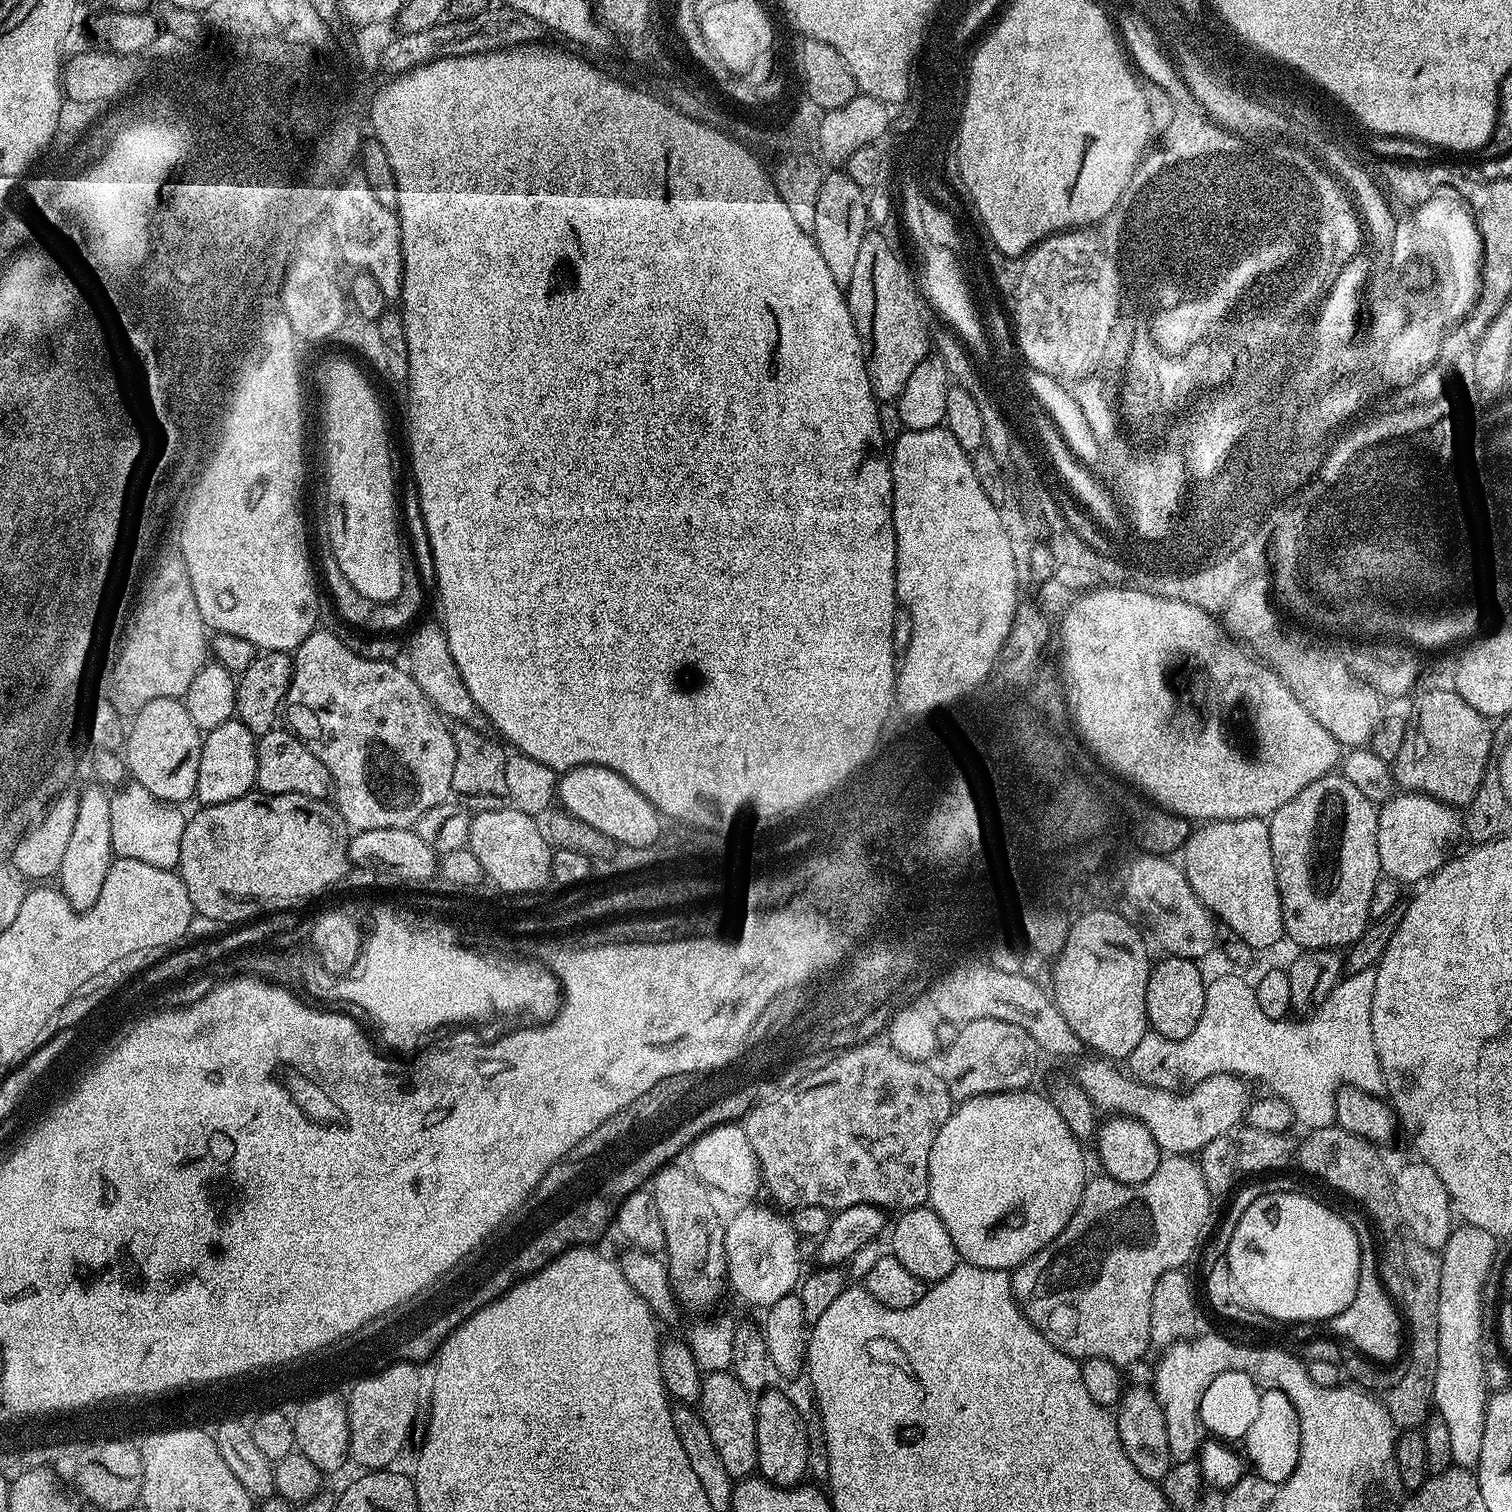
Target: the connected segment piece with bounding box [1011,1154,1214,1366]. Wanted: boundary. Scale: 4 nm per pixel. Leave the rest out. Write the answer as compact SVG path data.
M1165 1155L1158 1170L1144 1184L1124 1184L1113 1176L1099 1175L1089 1179L1074 1218L1066 1222L1066 1230L1011 1273L1012 1293L1024 1317L1058 1351L1084 1360L1106 1358L1127 1366L1150 1351L1154 1284L1166 1271L1183 1269L1184 1263L1195 1254L1212 1220L1214 1197L1204 1171L1191 1155Z

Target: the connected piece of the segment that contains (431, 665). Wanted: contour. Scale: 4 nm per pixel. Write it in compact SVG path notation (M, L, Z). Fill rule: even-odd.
M439 623L424 624L413 634L412 641L408 644L406 668L418 682L422 694L426 694L428 701L441 716L457 724L468 724L471 728L484 730L489 727L488 719L480 713L480 707L474 702L474 698L470 698L470 690L466 690L466 682L462 682L458 666L454 666L448 639Z

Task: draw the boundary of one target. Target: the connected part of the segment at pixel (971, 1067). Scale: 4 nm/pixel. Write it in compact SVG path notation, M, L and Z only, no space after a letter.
M975 1019L961 1025L952 1047L945 1051L942 1075L955 1101L990 1093L1021 1091L1036 1072L1040 1051L1034 1038L1014 1023L1001 1019Z

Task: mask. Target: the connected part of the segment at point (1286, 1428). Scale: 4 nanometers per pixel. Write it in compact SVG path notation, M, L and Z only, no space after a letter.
M1265 1389L1260 1396L1260 1408L1246 1435L1242 1439L1245 1457L1251 1459L1253 1473L1268 1486L1279 1486L1288 1480L1297 1466L1301 1450L1301 1424L1297 1411L1286 1394L1276 1389Z

